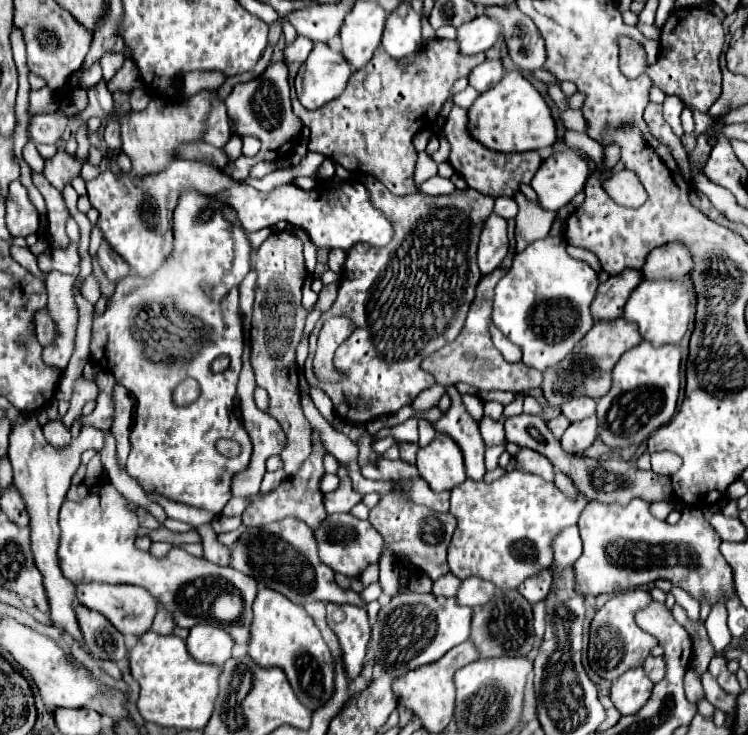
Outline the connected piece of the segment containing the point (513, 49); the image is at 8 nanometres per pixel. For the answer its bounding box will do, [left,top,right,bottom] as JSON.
[484,7,546,71]

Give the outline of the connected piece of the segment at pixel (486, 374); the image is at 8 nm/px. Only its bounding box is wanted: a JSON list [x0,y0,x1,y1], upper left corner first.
[422,259,542,391]

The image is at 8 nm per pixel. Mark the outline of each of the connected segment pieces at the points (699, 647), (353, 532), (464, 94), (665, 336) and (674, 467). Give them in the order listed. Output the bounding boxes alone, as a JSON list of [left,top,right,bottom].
[[672,605,716,673],[314,513,384,577],[454,87,480,109],[622,279,696,347],[652,451,680,475]]

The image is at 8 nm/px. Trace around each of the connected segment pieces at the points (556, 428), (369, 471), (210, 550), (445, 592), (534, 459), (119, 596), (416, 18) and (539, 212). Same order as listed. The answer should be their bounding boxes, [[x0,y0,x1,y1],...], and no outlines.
[[548,413,570,439],[362,457,418,481],[200,523,230,565],[432,573,460,597],[516,449,554,481],[76,583,158,635],[382,1,422,59],[514,191,556,251]]

